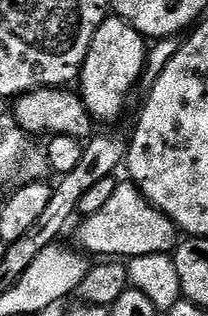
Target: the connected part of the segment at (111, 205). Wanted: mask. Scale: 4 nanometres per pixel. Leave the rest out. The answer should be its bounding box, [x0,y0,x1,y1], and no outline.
[76,183,179,259]

